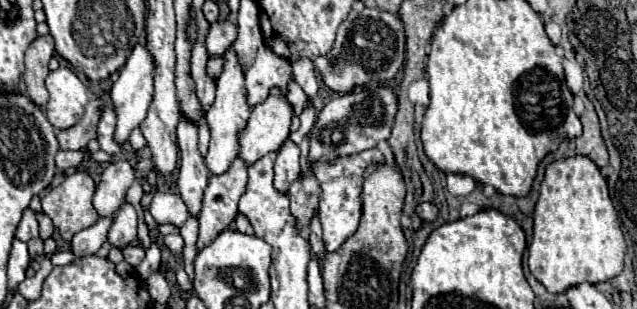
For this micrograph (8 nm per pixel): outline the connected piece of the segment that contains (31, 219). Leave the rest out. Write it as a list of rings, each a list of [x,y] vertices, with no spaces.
[[[28,208],[18,224],[18,230],[16,230],[16,238],[22,240],[22,242],[28,242],[32,238],[38,238],[38,220],[36,220],[36,214]]]

